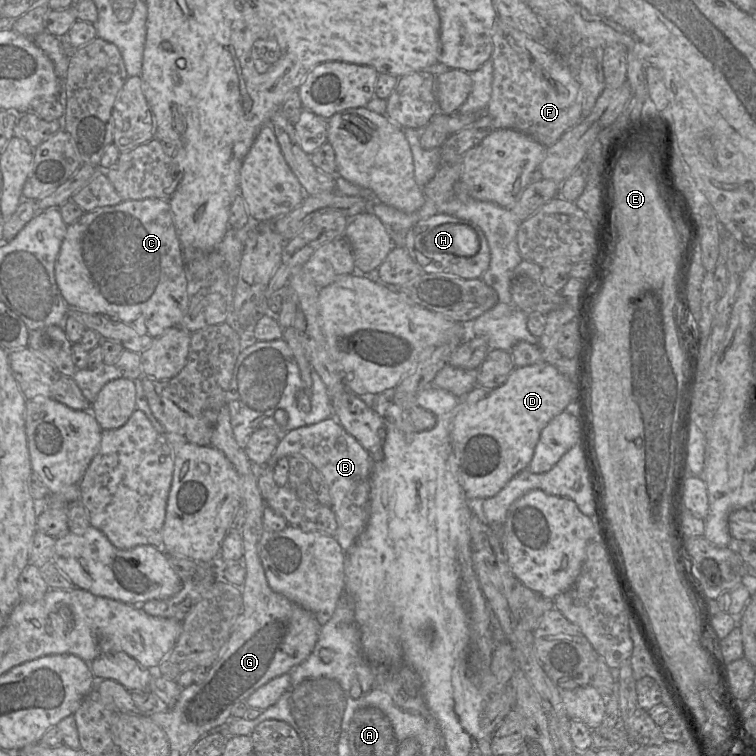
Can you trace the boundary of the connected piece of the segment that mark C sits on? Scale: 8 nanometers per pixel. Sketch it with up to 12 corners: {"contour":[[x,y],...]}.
{"contour":[[123,200],[67,226],[69,307],[152,338],[196,287],[169,201]]}

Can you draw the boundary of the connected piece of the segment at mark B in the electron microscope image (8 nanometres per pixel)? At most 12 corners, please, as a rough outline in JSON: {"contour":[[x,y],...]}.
{"contour":[[335,416],[289,431],[272,456],[323,475],[350,551],[369,520],[375,461]]}

